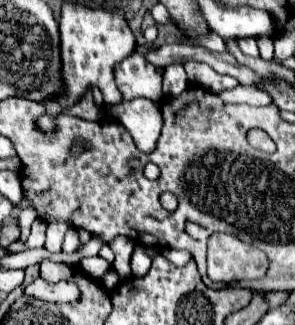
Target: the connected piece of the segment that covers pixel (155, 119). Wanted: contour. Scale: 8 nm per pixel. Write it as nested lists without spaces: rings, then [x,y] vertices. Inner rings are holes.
[[[136,98],[109,106],[112,116],[124,122],[124,126],[130,130],[130,136],[134,138],[138,150],[150,154],[156,148],[156,140],[162,128],[162,116],[156,104],[146,98]]]

